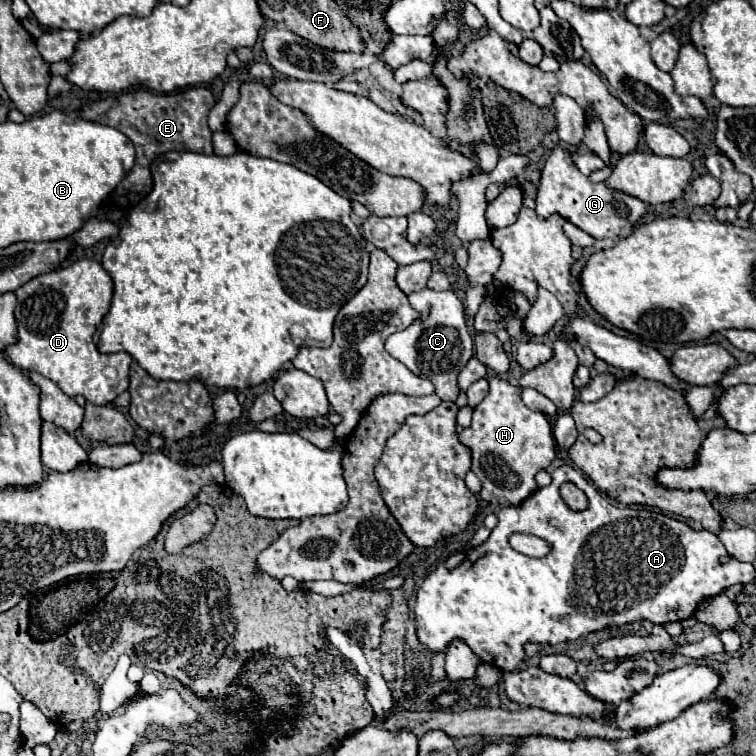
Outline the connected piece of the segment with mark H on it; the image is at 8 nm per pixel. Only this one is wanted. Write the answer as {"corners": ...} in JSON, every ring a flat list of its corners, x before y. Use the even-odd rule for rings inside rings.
{"corners":[[492,378,488,396,474,408,470,428,460,432,460,442,472,452,472,472,480,478,480,498,498,506,520,504,536,486,536,472,548,468,556,456,556,444,548,418,524,406,520,388]]}

